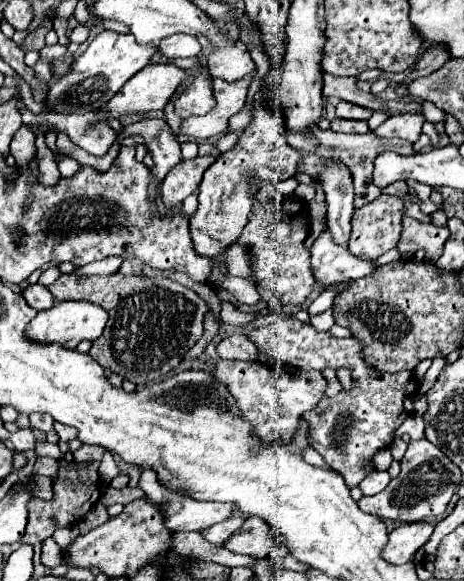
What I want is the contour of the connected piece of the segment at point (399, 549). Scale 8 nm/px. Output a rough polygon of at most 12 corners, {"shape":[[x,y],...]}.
{"shape":[[405,523],[389,533],[385,561],[403,565],[429,541],[435,525]]}

